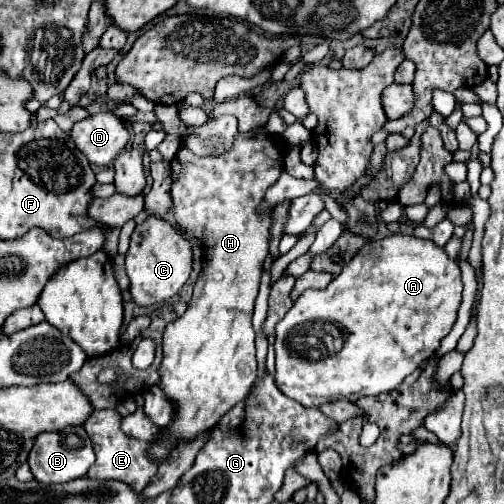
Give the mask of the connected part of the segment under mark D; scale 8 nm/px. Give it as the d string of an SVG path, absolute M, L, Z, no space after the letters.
M98 113L76 121L70 129L70 137L90 163L106 167L126 147L130 133L116 115Z

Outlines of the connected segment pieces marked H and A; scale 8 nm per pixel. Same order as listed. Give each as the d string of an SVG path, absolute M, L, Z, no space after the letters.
M238 133L234 147L220 157L198 159L190 149L180 147L172 159L176 223L206 245L208 263L194 285L190 307L164 331L160 387L174 405L174 419L150 445L146 455L152 461L166 461L180 443L206 435L224 413L250 393L256 381L252 311L270 237L270 215L256 215L256 209L266 189L278 181L284 153L286 147L274 145L270 135L252 139L252 133Z
M394 233L390 237L372 241L368 245L364 245L354 259L342 269L340 275L336 275L330 285L326 289L306 289L306 293L302 293L302 297L298 297L298 301L294 303L294 307L286 313L286 317L276 325L276 387L290 399L298 401L304 407L316 407L318 401L326 403L326 401L338 401L338 399L348 399L348 401L358 401L366 395L378 395L378 393L388 393L390 389L396 389L410 373L414 373L422 361L426 361L438 347L440 341L450 333L454 321L456 321L456 313L460 307L460 295L462 295L462 279L460 279L460 267L454 259L450 259L446 255L446 251L438 245L434 245L432 241L426 239L418 239L412 235L402 235L402 233Z

